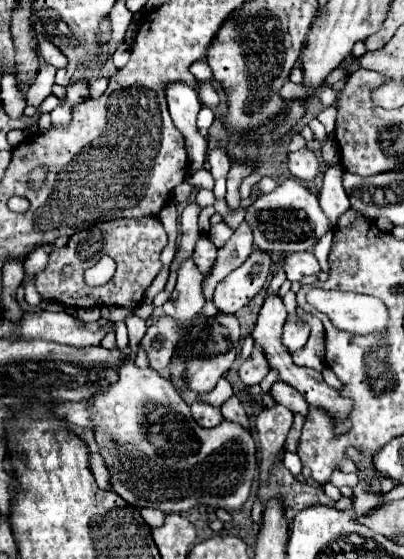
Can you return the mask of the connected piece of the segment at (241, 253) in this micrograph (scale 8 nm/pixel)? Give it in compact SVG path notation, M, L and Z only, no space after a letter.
M242 222L232 238L228 240L228 244L224 248L218 250L218 258L216 258L216 264L212 268L212 272L206 276L202 288L204 288L204 294L206 294L206 300L212 298L214 294L214 288L218 282L222 282L232 270L236 270L240 264L246 262L246 258L250 256L250 252L254 250L254 242L252 242L252 232L250 232L250 226L246 222Z

